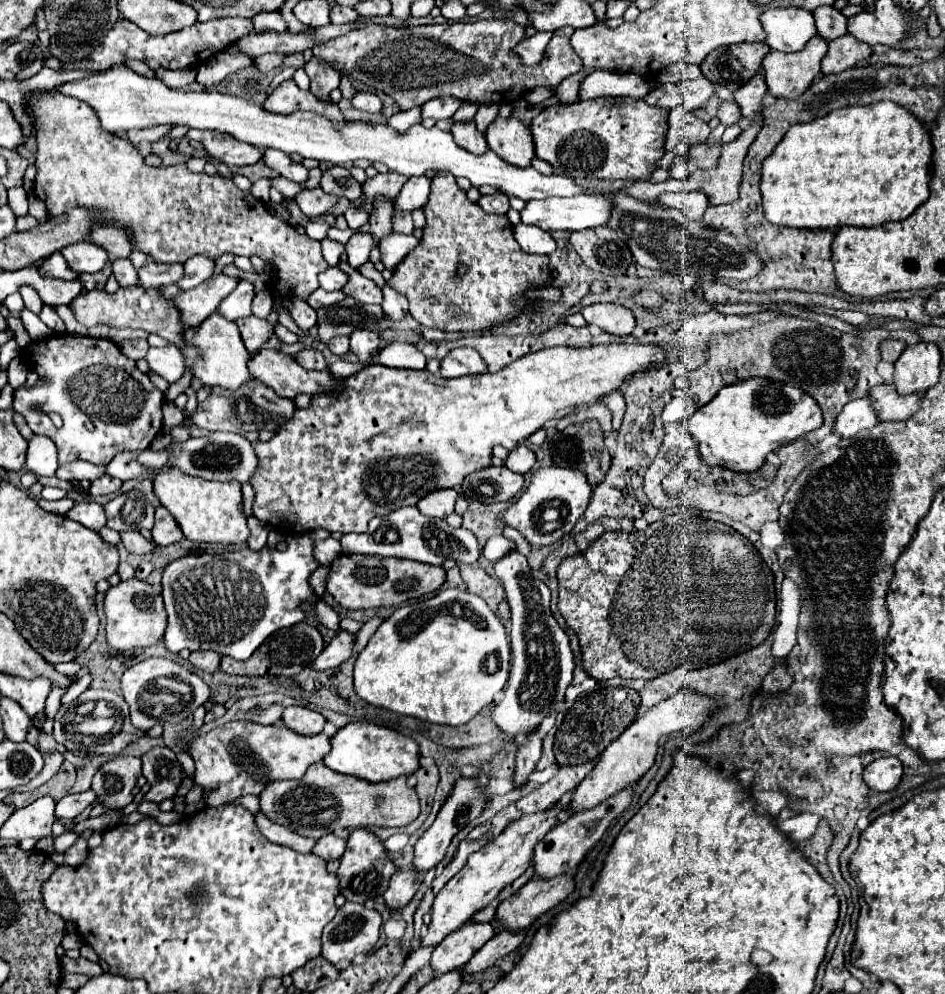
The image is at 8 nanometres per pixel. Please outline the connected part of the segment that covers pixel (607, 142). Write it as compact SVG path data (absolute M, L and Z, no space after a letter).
M599 97L571 105L545 107L531 123L531 135L535 141L535 155L553 165L555 173L563 173L573 179L647 179L657 161L665 155L665 139L669 127L669 111L651 107L643 99L631 97Z

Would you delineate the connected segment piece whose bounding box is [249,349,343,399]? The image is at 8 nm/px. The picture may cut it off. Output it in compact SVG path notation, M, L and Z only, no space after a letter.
M259 349L251 361L249 361L249 371L255 379L259 379L261 383L265 383L267 387L275 389L277 395L281 397L287 397L287 399L295 399L297 395L305 393L305 395L319 395L319 393L327 393L331 397L339 397L339 389L341 389L341 377L335 377L331 375L327 369L325 371L307 371L303 367L299 367L293 357L289 355L283 355L279 351L273 351L273 349Z

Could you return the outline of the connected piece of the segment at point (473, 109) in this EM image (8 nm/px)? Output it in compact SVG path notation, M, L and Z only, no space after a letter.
M463 103L459 109L457 109L457 113L453 115L453 121L455 123L459 123L459 121L469 121L469 119L473 119L475 117L475 113L477 113L477 105L471 105L471 103Z

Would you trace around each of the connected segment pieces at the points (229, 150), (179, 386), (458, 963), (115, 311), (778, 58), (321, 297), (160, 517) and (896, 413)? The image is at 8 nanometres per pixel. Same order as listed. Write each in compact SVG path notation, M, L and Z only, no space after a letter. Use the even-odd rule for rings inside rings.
M191 129L187 133L189 139L201 141L205 151L223 161L229 167L243 167L243 165L255 165L261 159L261 151L253 145L242 141L235 141L235 137L211 130Z
M186 369L183 376L176 382L170 384L164 393L164 401L173 402L180 394L185 393L187 388L191 386L191 371Z
M465 923L461 929L447 935L431 955L431 967L437 973L461 969L495 935L491 923Z
M141 285L119 289L117 293L109 295L107 291L87 291L75 297L75 301L69 303L69 309L73 311L75 319L85 327L95 325L109 325L109 327L131 327L131 329L143 329L147 333L157 333L159 337L167 339L171 345L183 345L183 327L179 323L179 313L173 309L171 301L165 301L159 297L159 293L147 291Z
M813 37L797 53L771 51L763 59L763 75L769 93L777 99L795 99L807 91L807 85L821 71L821 59L827 53L827 41Z
M319 287L315 293L309 295L309 301L307 301L307 303L309 303L313 309L323 309L323 307L333 305L333 303L339 303L339 301L343 301L343 299L345 299L345 295L343 295L341 291L327 293L327 291L323 291L323 289Z
M165 507L155 509L155 525L151 529L155 545L171 545L183 539L183 531L173 521L173 515Z
M877 385L869 391L873 407L881 421L903 421L909 419L921 407L921 395L895 393L893 385Z

